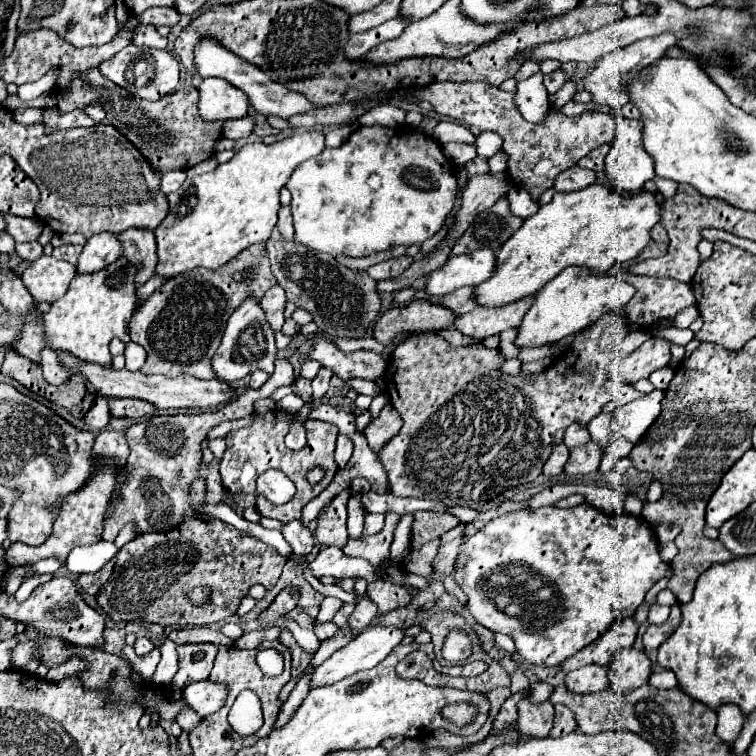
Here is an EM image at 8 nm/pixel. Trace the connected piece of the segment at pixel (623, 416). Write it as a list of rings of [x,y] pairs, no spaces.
[[[654,390],[654,392],[630,402],[630,404],[620,406],[614,412],[614,418],[620,424],[622,436],[626,440],[636,444],[644,436],[648,426],[660,414],[660,400],[662,400],[662,396],[664,396],[662,390]]]

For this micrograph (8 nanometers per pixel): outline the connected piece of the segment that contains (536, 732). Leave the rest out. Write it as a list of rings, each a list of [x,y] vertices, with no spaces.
[[[524,698],[518,706],[518,724],[520,724],[520,738],[546,738],[552,730],[554,720],[554,706],[552,702],[544,702],[540,706],[530,704],[528,698]]]

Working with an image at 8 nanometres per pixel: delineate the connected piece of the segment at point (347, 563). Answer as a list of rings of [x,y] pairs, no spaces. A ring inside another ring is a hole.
[[[328,546],[320,550],[320,554],[310,562],[312,574],[316,578],[332,576],[332,578],[366,578],[368,582],[374,582],[378,578],[376,568],[364,560],[364,558],[352,558],[346,556],[340,548]]]

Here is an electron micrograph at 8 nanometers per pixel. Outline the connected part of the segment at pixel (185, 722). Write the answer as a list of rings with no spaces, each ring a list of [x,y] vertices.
[[[183,708],[176,717],[177,723],[183,730],[191,730],[199,723],[200,720],[201,718],[198,714],[190,708]]]

